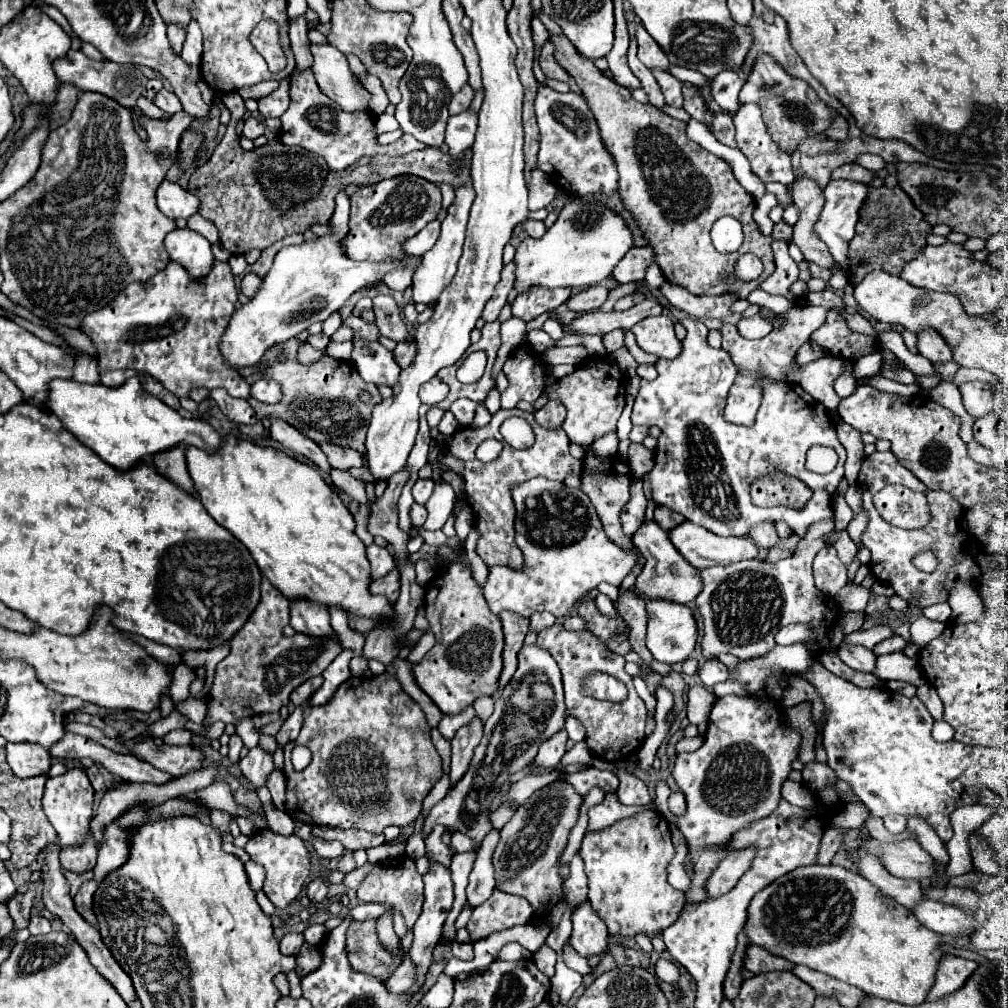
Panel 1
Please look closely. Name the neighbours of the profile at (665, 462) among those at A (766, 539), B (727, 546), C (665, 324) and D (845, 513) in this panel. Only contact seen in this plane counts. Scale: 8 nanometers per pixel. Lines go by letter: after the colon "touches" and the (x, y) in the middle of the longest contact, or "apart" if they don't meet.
A: touches (758, 524)
B: touches (714, 532)
C: touches (676, 356)
D: touches (833, 497)

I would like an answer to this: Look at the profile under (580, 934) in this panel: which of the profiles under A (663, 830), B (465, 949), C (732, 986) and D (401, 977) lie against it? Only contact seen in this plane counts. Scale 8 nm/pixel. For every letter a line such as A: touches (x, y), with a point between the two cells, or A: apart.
A: touches (599, 916)
B: apart
C: apart
D: apart

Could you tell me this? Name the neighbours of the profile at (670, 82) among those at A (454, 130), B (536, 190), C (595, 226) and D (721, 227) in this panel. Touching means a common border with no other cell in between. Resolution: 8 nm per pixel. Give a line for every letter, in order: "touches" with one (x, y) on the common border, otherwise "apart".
A: apart
B: apart
C: apart
D: apart

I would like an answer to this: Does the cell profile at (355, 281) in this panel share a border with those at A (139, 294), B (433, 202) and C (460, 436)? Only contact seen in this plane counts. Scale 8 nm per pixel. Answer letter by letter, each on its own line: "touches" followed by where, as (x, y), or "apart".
A: touches (220, 344)
B: touches (348, 233)
C: apart

